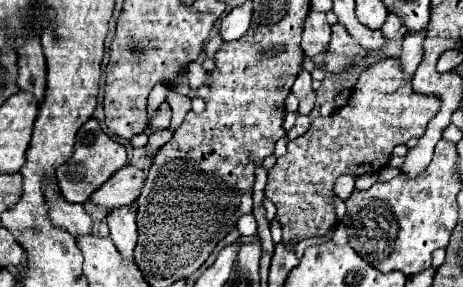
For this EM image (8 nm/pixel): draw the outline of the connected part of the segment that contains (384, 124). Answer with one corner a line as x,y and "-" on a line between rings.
382,58
368,70
364,70
346,102
346,106
338,108
328,118
314,118
310,130
288,142
288,152
276,160
276,164
268,170
268,184
264,188
266,198
276,206
276,220
282,226
282,244
286,248
296,246
304,238
324,238
334,232
336,212
334,212
334,182
342,174
350,174
354,178
364,174
380,172
388,166
392,158
392,150
398,144
406,144
410,138
418,138
424,134
428,122
438,114
440,100
436,96
424,96
412,90
412,80
404,76
402,64
396,58

